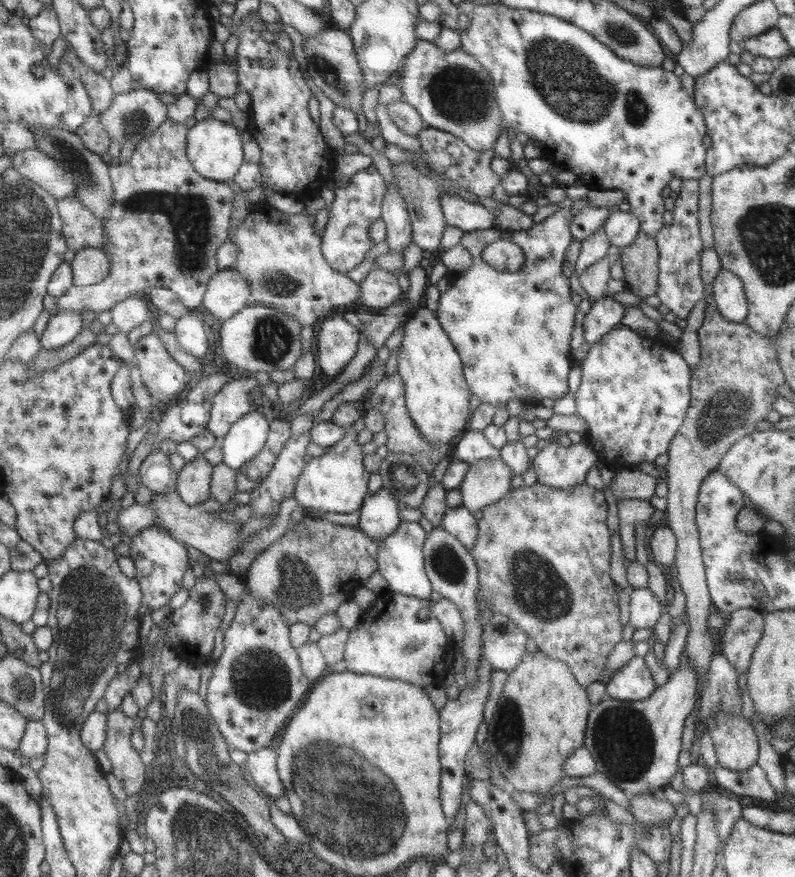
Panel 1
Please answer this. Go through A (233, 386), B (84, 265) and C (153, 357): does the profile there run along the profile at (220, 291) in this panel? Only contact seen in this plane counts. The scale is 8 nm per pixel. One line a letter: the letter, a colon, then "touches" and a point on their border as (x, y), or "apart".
A: apart
B: apart
C: apart

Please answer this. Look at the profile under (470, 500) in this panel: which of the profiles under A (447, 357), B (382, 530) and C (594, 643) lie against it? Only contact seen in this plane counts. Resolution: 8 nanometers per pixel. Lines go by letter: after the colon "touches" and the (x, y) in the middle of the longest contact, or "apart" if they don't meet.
A: apart
B: apart
C: touches (495, 501)

